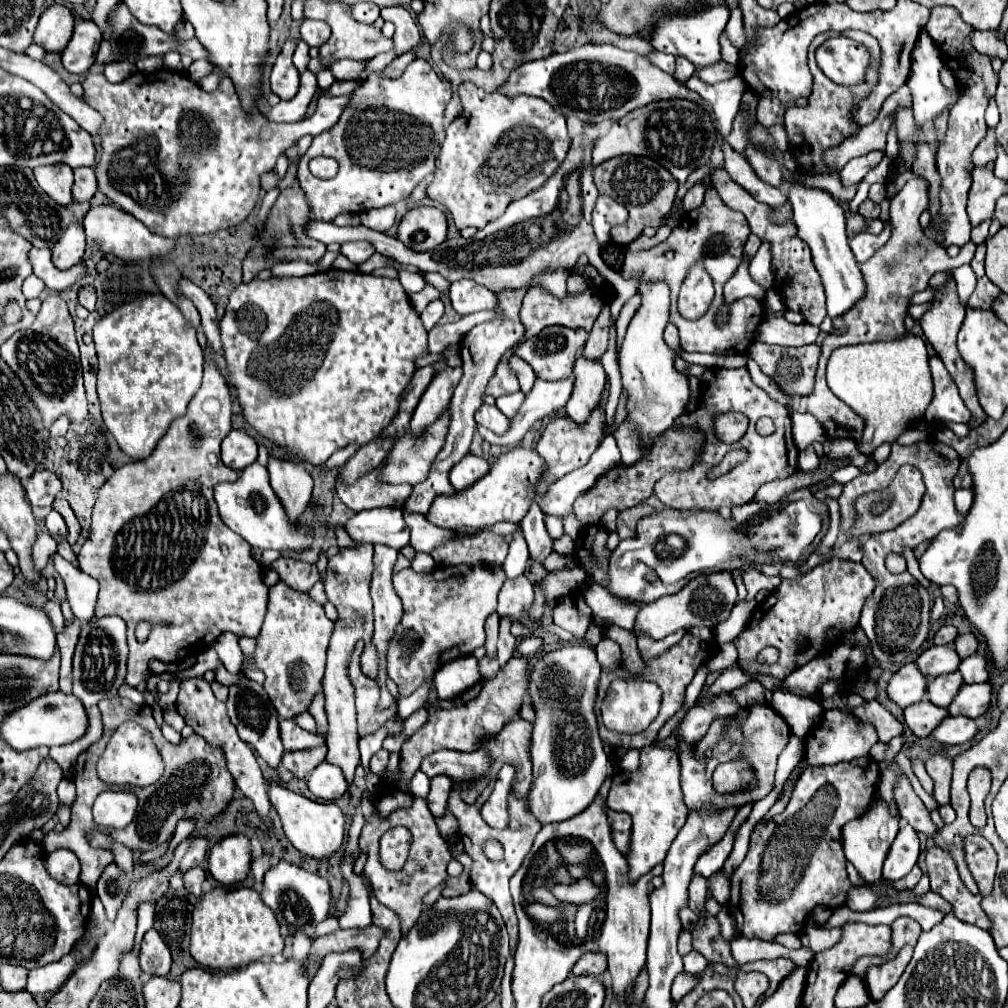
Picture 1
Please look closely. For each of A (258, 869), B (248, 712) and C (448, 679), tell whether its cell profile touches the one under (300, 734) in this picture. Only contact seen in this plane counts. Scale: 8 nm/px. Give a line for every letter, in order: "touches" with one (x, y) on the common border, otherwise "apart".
A: apart
B: touches (280, 735)
C: apart

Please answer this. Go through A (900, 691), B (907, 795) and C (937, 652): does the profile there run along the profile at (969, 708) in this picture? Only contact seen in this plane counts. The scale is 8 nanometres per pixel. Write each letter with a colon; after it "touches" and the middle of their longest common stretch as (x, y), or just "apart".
A: apart
B: apart
C: apart

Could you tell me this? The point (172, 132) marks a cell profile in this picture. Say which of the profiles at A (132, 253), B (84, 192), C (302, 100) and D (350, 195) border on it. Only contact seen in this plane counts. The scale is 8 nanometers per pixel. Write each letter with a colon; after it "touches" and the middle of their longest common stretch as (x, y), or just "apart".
A: touches (134, 217)
B: touches (96, 179)
C: touches (284, 122)
D: touches (337, 120)

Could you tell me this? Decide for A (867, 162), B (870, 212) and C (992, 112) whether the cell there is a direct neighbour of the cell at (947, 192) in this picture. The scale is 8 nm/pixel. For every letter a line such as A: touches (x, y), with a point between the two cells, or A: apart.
A: apart
B: apart
C: touches (985, 111)

